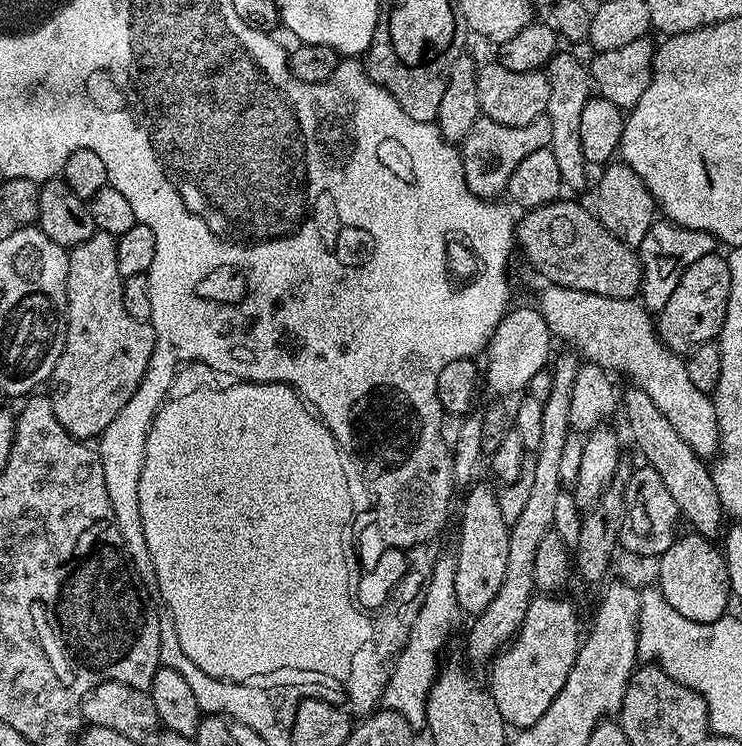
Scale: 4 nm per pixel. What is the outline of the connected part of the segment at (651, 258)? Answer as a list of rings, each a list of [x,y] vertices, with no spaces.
[[[663,218],[652,223],[650,230],[646,230],[646,238],[642,238],[642,242],[638,245],[638,255],[642,266],[639,299],[644,307],[653,314],[659,314],[662,306],[666,306],[670,294],[674,294],[674,286],[678,286],[684,271],[695,260],[711,252],[716,252],[717,248],[716,237],[706,234],[702,230],[683,228]]]

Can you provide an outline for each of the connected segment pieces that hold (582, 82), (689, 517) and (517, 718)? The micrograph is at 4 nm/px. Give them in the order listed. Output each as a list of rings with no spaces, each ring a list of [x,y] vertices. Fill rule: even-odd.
[[[564,50],[557,51],[547,65],[546,71],[551,76],[550,102],[548,103],[547,115],[550,118],[550,147],[554,154],[554,162],[558,162],[558,174],[561,185],[568,188],[569,193],[580,194],[588,184],[589,165],[582,154],[582,109],[593,95],[594,85],[589,69],[576,56]]]
[[[628,386],[622,392],[622,412],[628,415],[628,428],[632,431],[632,440],[640,447],[645,456],[647,467],[656,468],[662,474],[662,482],[666,482],[666,490],[670,490],[674,502],[678,506],[683,523],[688,523],[693,533],[715,541],[725,531],[726,505],[718,498],[718,486],[714,486],[714,478],[709,465],[678,438],[678,430],[670,426],[666,414],[654,406],[650,394],[635,386]]]
[[[540,594],[530,602],[530,606],[524,615],[524,621],[510,643],[491,661],[492,677],[486,681],[486,687],[492,693],[494,706],[498,706],[498,714],[504,719],[505,725],[519,730],[534,726],[542,714],[554,702],[554,698],[566,686],[566,678],[574,666],[576,656],[580,653],[582,643],[582,628],[576,625],[576,614],[572,610],[572,604],[568,600],[559,600],[556,594]]]

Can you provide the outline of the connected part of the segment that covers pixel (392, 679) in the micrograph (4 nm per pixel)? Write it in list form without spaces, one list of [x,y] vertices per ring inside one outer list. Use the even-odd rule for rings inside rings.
[[[433,567],[432,576],[424,585],[424,600],[418,610],[418,618],[410,630],[406,646],[396,657],[384,690],[383,707],[389,712],[400,714],[414,730],[423,729],[427,722],[426,702],[428,701],[428,691],[431,690],[432,684],[436,680],[438,671],[436,659],[439,658],[440,651],[443,650],[444,643],[448,640],[452,619],[458,616],[452,573],[451,567]]]

